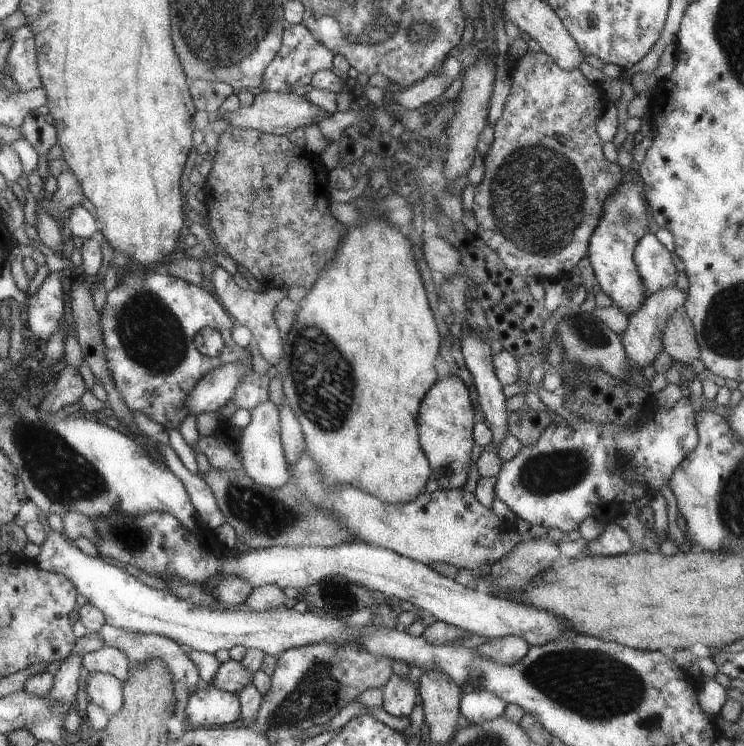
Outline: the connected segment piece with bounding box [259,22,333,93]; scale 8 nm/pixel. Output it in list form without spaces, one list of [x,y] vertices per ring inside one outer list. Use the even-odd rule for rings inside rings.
[[[303,22],[293,25],[285,25],[283,36],[281,38],[281,46],[275,52],[273,60],[267,64],[263,71],[259,90],[271,92],[292,92],[310,84],[311,77],[317,70],[333,69],[331,59],[333,55],[323,44],[319,44],[309,30],[304,26]]]

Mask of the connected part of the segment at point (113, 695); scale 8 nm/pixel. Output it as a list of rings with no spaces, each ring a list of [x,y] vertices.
[[[102,672],[89,674],[85,684],[87,698],[108,714],[115,714],[122,704],[122,683],[114,676]]]

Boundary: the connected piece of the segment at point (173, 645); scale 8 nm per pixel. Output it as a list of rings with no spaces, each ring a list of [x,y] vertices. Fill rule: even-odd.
[[[103,623],[99,630],[95,633],[101,638],[101,641],[105,646],[110,646],[111,648],[117,648],[121,650],[129,662],[145,662],[145,660],[151,660],[151,658],[159,658],[163,660],[163,664],[167,666],[169,674],[171,674],[171,684],[173,684],[173,696],[175,702],[175,716],[183,718],[183,708],[187,704],[189,698],[189,692],[195,690],[200,678],[198,677],[197,667],[189,657],[186,652],[181,650],[180,645],[169,638],[163,638],[163,636],[157,636],[157,634],[141,634],[141,632],[129,632],[129,630],[123,630],[123,628],[117,628],[111,626],[111,624]]]

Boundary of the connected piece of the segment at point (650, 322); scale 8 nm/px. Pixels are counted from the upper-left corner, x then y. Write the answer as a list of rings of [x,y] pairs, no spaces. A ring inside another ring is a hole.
[[[669,286],[669,288],[663,288],[655,294],[650,294],[646,296],[643,304],[633,312],[633,314],[628,315],[628,323],[625,327],[625,332],[620,336],[621,346],[625,350],[625,356],[629,360],[631,366],[643,370],[643,366],[647,364],[652,364],[653,358],[657,356],[657,352],[661,352],[663,349],[661,338],[661,330],[665,326],[665,320],[671,316],[671,313],[677,308],[683,305],[685,302],[685,292],[679,290],[677,286]]]

